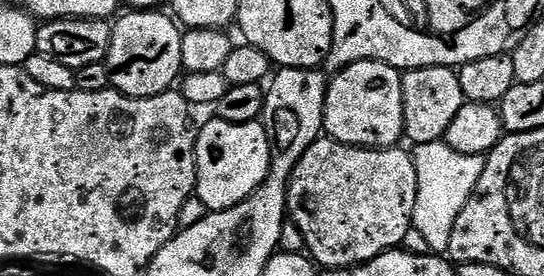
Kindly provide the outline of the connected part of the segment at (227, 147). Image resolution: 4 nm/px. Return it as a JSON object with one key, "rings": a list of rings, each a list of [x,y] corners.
{"rings":[[[210,118],[197,132],[197,186],[195,194],[209,212],[228,212],[246,200],[267,178],[271,146],[264,123],[236,124]]]}

